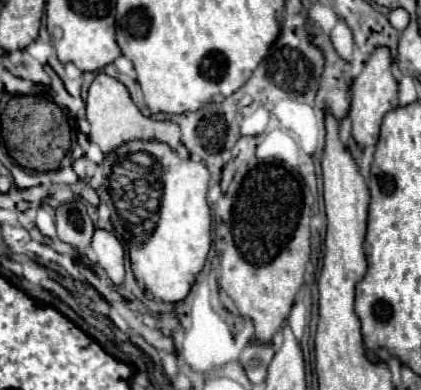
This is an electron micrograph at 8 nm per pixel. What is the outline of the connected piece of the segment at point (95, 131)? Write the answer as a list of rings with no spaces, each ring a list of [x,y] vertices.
[[[98,73],[96,79],[92,81],[86,97],[86,113],[88,113],[88,123],[90,123],[90,139],[100,145],[104,153],[114,151],[120,147],[120,143],[126,143],[128,139],[160,139],[162,143],[168,143],[172,149],[180,149],[180,127],[172,121],[154,121],[146,115],[140,113],[140,109],[134,105],[130,99],[128,89],[124,83],[118,79]]]

